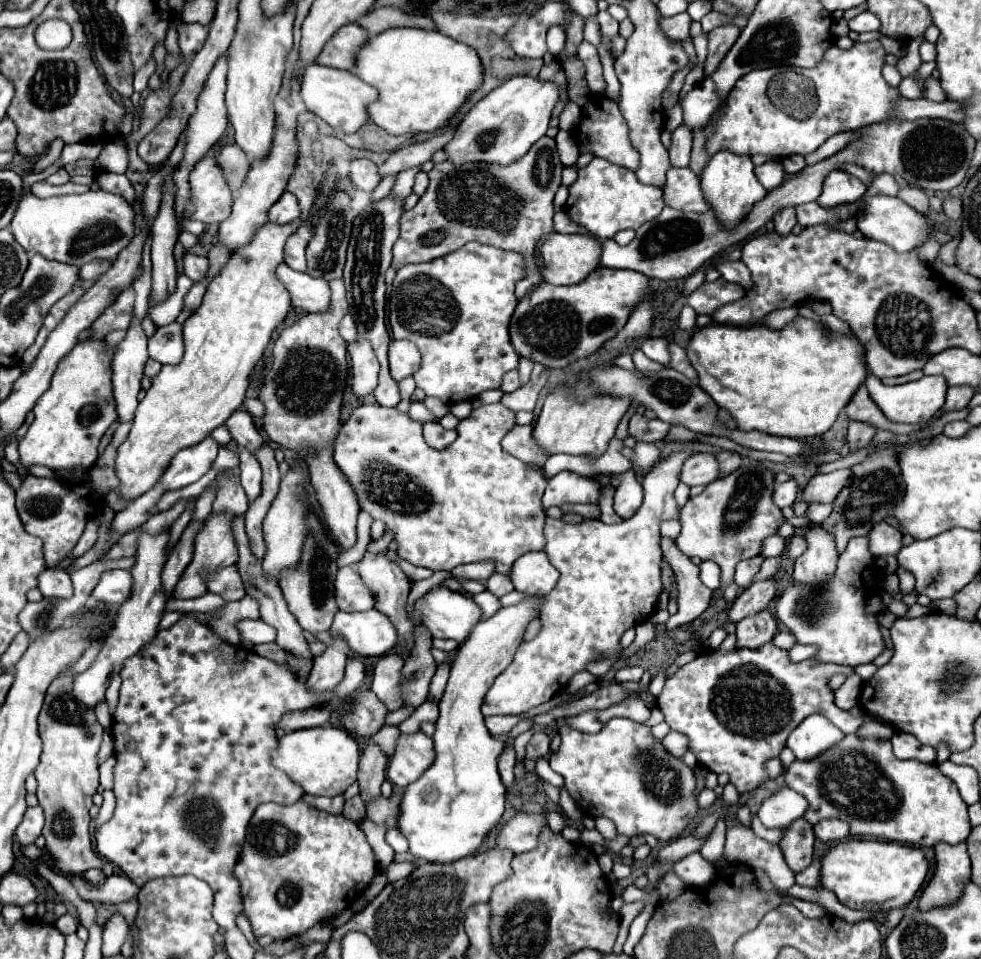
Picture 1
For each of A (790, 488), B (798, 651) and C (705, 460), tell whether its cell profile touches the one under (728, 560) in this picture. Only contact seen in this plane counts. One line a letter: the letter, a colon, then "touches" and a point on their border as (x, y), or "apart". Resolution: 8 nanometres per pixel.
A: touches (772, 498)
B: apart
C: touches (713, 481)

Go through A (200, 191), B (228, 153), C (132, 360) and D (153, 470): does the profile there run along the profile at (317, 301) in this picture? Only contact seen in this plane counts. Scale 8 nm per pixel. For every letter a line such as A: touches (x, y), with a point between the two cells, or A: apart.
A: apart
B: apart
C: apart
D: touches (283, 285)

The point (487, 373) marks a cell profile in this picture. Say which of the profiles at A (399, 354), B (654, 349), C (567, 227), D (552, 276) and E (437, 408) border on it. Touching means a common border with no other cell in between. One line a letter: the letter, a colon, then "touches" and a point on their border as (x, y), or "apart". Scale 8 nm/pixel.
A: touches (416, 347)
B: apart
C: apart
D: apart
E: touches (439, 397)

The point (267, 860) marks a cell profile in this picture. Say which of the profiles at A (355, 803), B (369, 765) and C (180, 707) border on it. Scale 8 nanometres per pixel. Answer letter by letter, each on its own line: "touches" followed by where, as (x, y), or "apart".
A: touches (349, 818)
B: apart
C: touches (244, 844)

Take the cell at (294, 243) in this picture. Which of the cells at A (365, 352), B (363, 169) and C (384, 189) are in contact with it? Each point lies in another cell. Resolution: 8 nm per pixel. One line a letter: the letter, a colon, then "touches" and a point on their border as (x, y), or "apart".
A: apart
B: apart
C: apart

